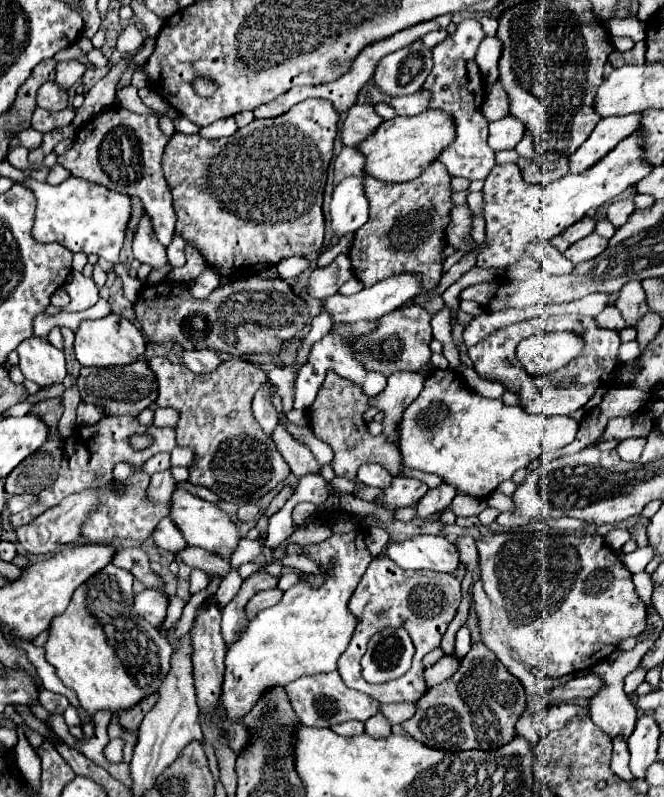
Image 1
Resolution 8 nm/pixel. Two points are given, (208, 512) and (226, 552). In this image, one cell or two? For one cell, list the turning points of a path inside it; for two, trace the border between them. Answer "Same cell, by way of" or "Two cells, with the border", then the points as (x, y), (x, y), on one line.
Same cell, by way of (209, 523)

